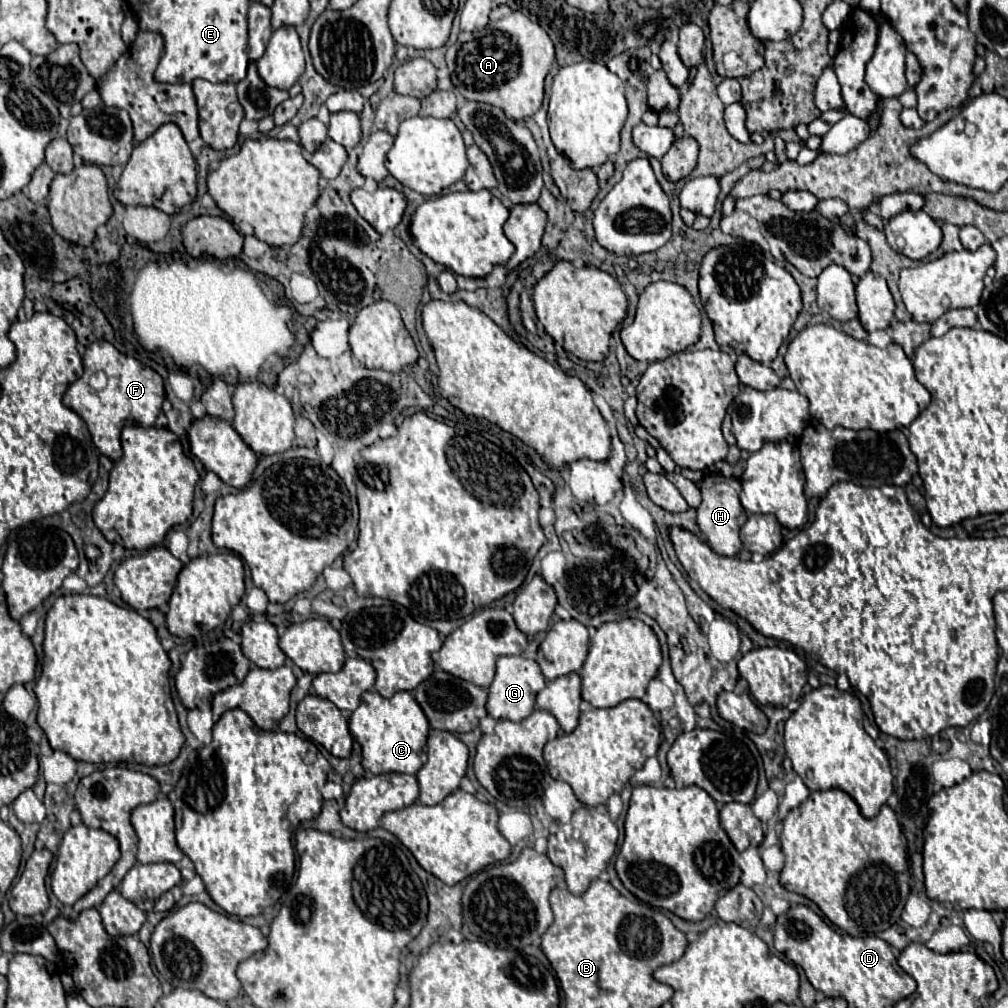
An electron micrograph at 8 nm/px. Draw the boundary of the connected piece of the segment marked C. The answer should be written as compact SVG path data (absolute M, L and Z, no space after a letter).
M375 690L361 696L361 706L349 718L349 730L361 744L361 764L371 774L417 774L425 764L425 742L429 722L409 692L397 692L391 698L381 698Z

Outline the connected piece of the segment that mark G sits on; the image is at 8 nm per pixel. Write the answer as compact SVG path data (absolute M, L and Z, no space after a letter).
M501 656L497 658L497 672L495 680L489 686L489 698L487 698L487 714L493 720L511 720L519 722L533 714L535 710L535 696L545 688L545 678L539 670L539 664L531 658L523 656Z

